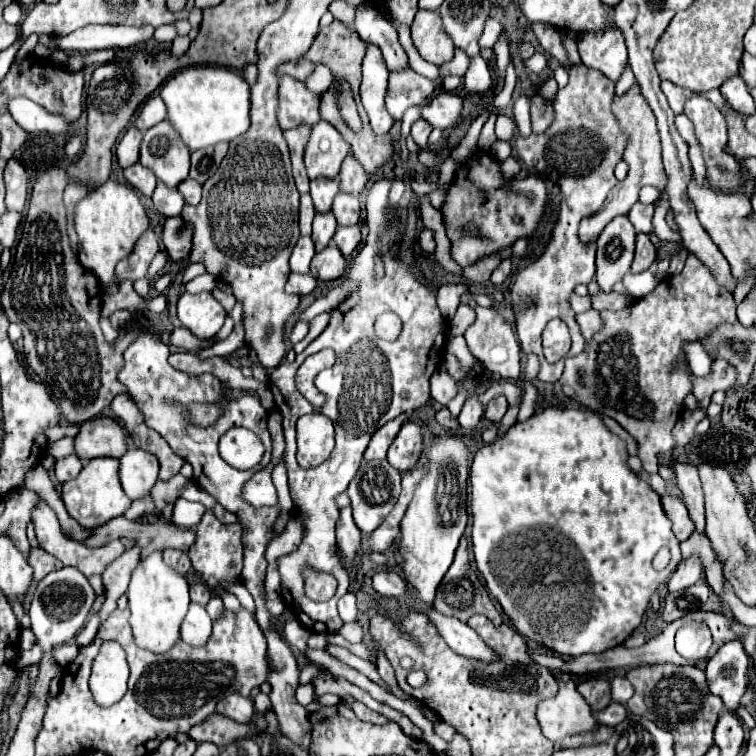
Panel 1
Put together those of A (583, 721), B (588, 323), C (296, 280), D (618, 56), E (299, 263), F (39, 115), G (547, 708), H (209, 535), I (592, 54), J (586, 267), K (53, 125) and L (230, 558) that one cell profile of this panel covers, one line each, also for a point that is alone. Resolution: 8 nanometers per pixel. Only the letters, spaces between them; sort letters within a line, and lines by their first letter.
A G
B
C
D I
E
F K
H L
J

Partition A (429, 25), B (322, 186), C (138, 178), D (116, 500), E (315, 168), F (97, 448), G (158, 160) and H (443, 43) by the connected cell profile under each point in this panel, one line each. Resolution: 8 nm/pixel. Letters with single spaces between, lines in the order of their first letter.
A H
B
C
D
E
F
G

